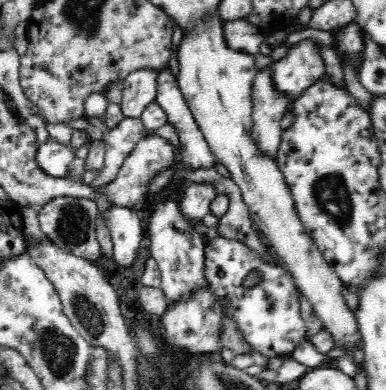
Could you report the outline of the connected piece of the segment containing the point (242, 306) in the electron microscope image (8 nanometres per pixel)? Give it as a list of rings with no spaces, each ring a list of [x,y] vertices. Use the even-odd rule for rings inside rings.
[[[216,236],[215,238],[208,238],[206,240],[205,281],[210,283],[210,288],[214,288],[214,292],[222,300],[224,312],[225,306],[229,304],[237,327],[239,327],[242,335],[245,335],[245,340],[249,342],[252,349],[255,349],[256,352],[268,358],[275,356],[281,357],[285,354],[290,355],[300,345],[300,342],[306,342],[306,326],[304,326],[306,323],[304,323],[304,319],[300,315],[300,293],[298,293],[295,287],[291,273],[282,266],[282,263],[279,260],[272,264],[266,263],[256,251],[251,250],[244,242],[240,242],[240,240],[225,238],[223,236]],[[252,271],[258,271],[260,273],[260,282],[258,285],[247,289],[242,286],[242,281]]]

